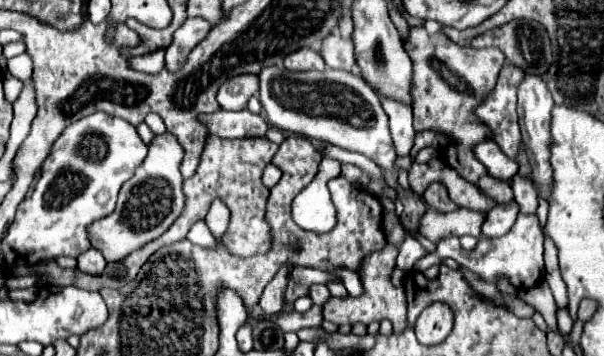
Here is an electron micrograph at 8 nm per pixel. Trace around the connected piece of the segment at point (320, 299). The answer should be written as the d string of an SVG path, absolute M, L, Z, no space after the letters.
M312 285L310 287L310 299L318 305L318 307L324 307L326 305L326 299L330 299L330 291L326 285Z

